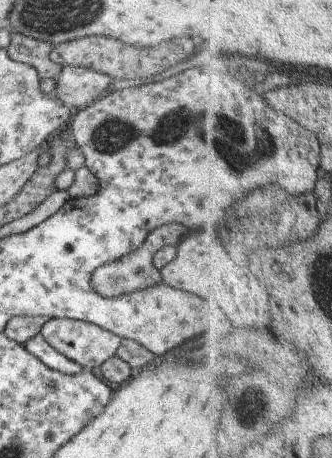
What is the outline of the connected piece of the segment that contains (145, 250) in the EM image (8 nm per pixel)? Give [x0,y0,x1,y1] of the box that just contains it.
[90,224,185,297]

